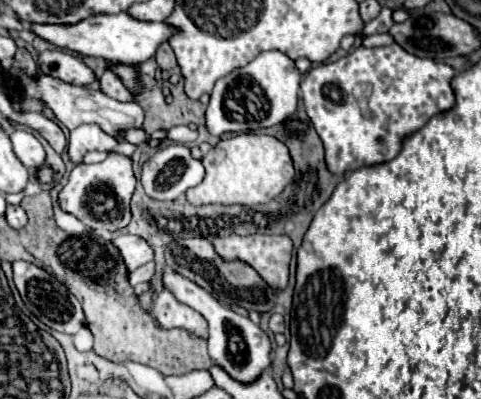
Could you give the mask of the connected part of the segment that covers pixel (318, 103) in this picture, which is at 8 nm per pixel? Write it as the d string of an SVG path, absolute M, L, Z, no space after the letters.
M397 43L373 49L357 47L333 63L321 63L307 71L301 81L301 97L323 141L327 169L343 175L395 159L409 135L431 117L455 107L451 87L455 75L451 65L411 55Z

